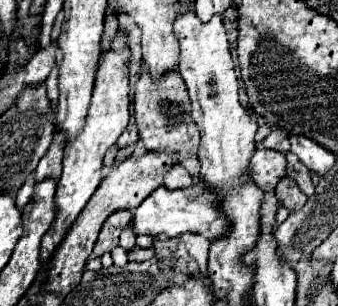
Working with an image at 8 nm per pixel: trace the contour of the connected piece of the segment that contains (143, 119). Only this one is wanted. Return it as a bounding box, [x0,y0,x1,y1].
[135,67,199,175]

